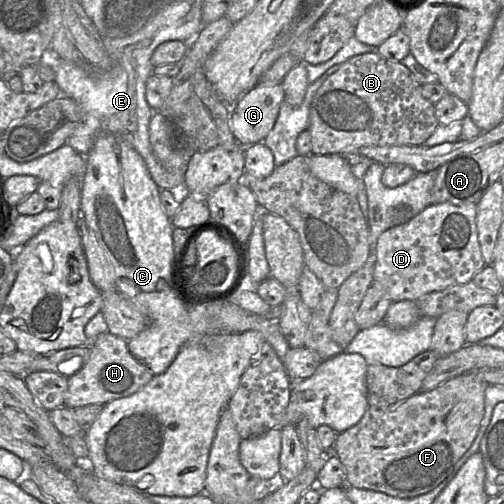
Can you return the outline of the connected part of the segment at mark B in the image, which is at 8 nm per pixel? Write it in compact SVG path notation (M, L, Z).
M378 52L351 57L313 97L308 126L311 154L358 153L363 146L422 146L439 123L435 104L423 97L421 86L400 61L388 60Z

